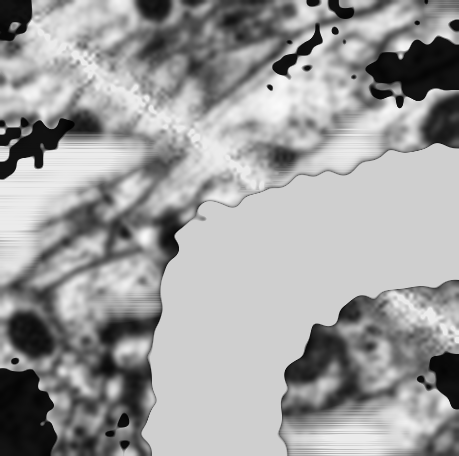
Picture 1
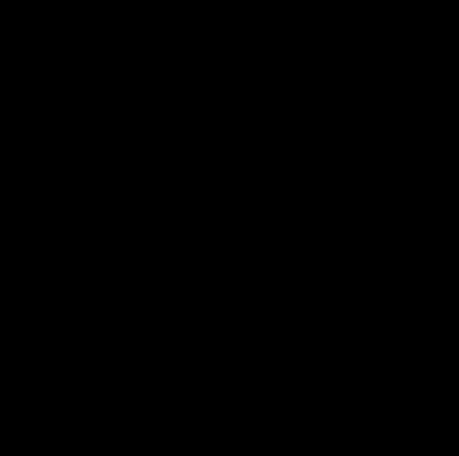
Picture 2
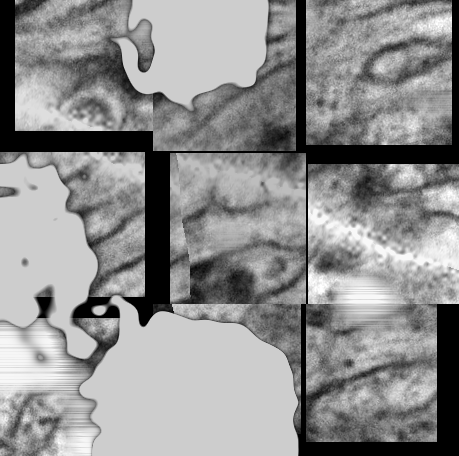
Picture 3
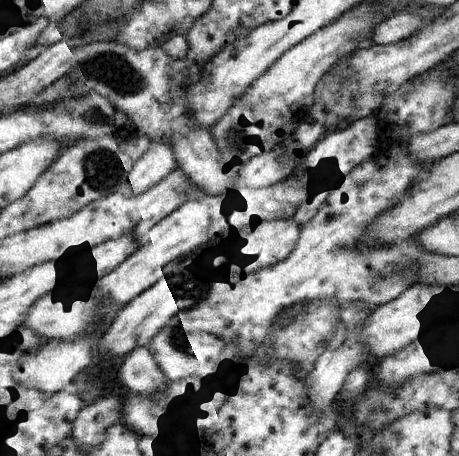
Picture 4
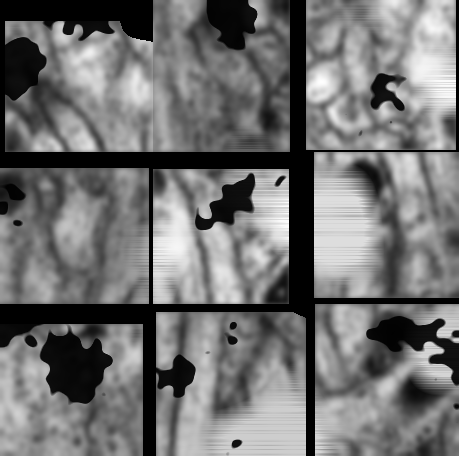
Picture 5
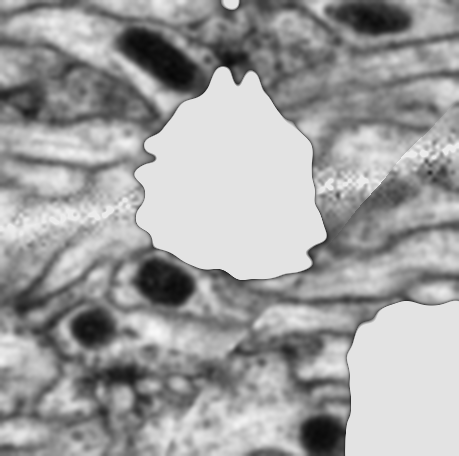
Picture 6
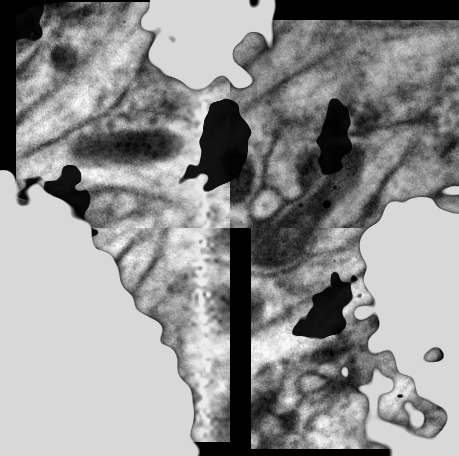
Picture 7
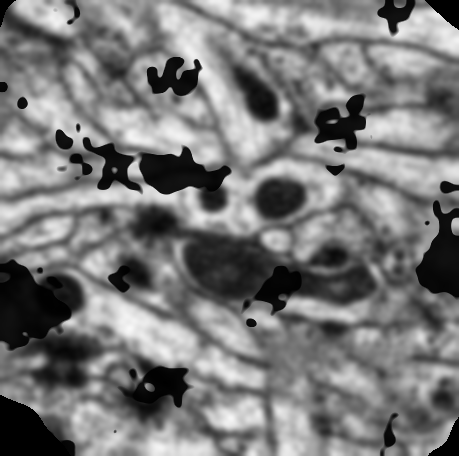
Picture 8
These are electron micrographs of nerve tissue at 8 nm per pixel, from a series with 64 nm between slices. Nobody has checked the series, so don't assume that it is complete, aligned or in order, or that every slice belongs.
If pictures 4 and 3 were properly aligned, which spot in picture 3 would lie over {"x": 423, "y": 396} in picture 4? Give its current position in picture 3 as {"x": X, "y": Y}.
{"x": 364, "y": 431}

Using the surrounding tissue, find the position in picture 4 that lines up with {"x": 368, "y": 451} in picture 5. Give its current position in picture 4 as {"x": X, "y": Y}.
{"x": 210, "y": 102}

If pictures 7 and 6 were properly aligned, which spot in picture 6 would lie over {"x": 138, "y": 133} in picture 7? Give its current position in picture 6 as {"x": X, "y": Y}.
{"x": 190, "y": 61}

